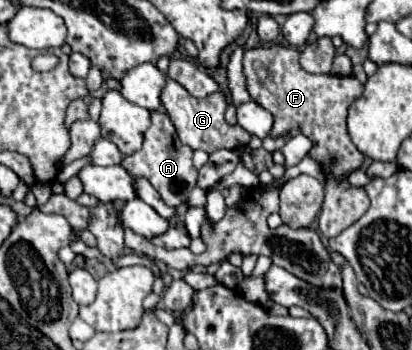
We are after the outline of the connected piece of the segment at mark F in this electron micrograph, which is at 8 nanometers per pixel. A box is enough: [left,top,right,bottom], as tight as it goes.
[243,45,371,237]

